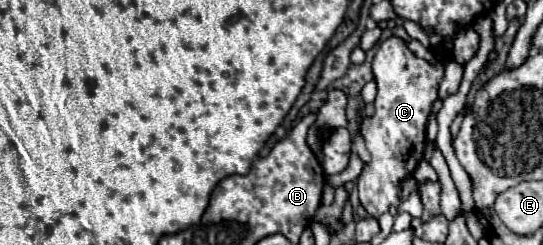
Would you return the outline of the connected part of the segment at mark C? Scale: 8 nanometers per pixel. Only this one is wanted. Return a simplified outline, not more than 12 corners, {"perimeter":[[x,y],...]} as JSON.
{"perimeter":[[390,36],[372,60],[376,112],[358,176],[378,220],[424,158],[444,64]]}

